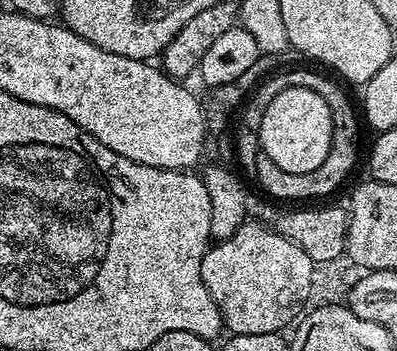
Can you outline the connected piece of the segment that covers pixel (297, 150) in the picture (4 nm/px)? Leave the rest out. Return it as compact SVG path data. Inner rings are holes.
M291 85L270 98L266 108L262 110L262 121L258 125L258 141L262 144L262 152L266 153L277 167L290 172L310 172L320 167L324 159L328 159L333 126L330 102L316 95L316 91Z

